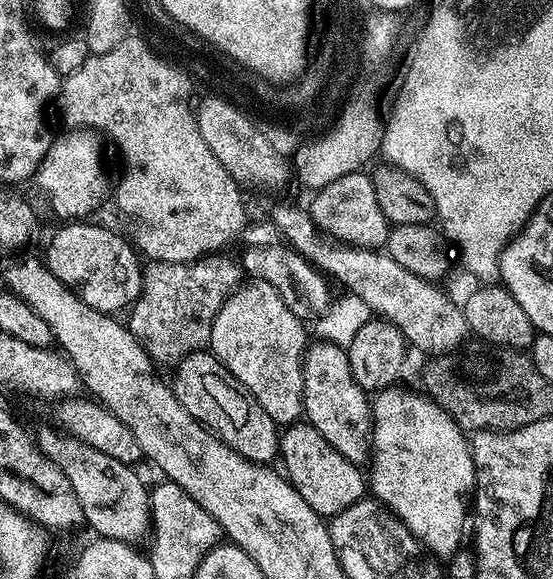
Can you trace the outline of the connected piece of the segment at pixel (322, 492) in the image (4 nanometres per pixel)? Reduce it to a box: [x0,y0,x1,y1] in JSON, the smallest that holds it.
[278,421,368,517]

